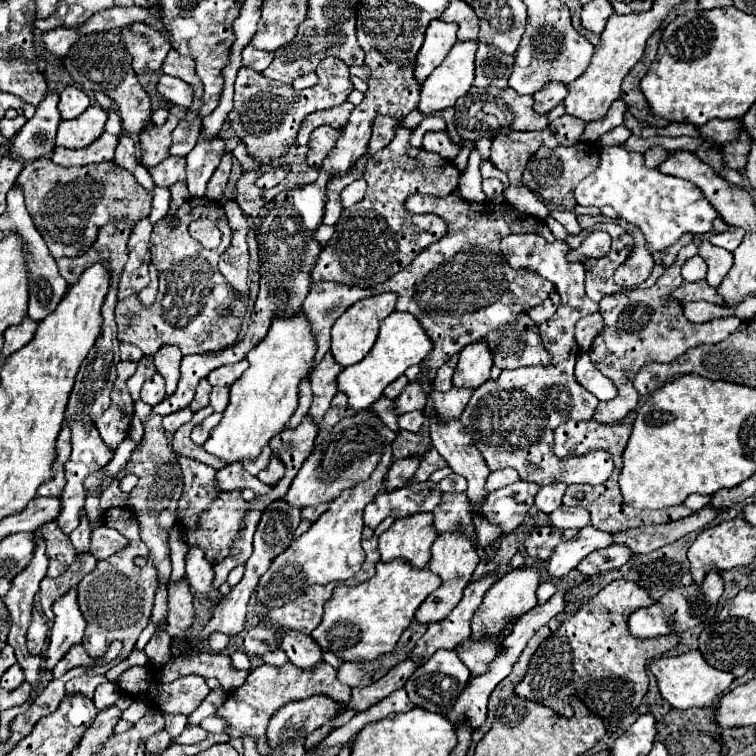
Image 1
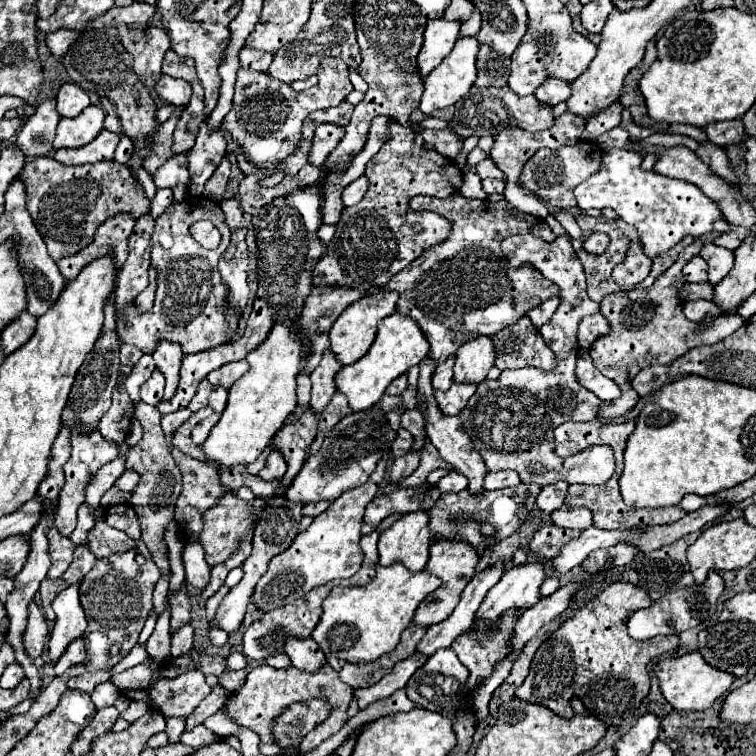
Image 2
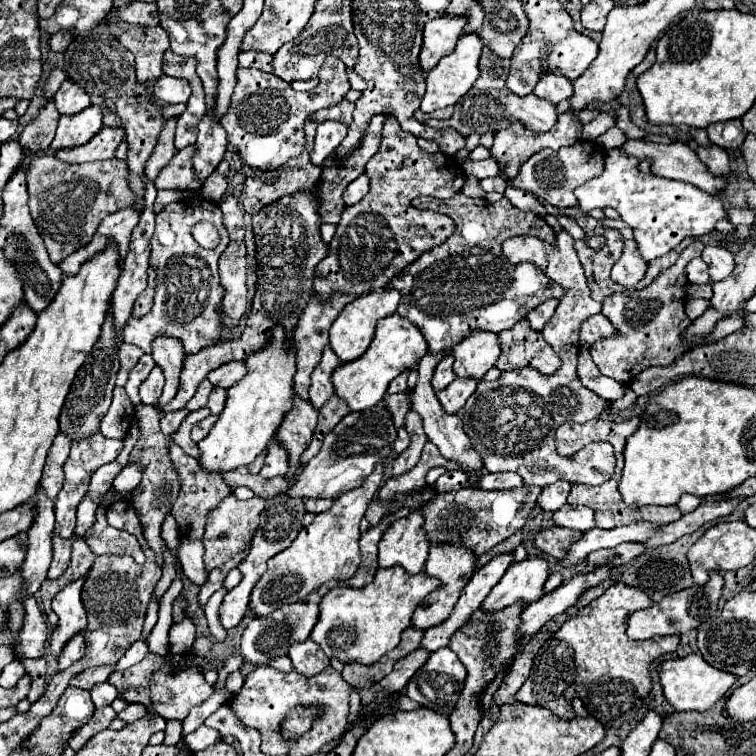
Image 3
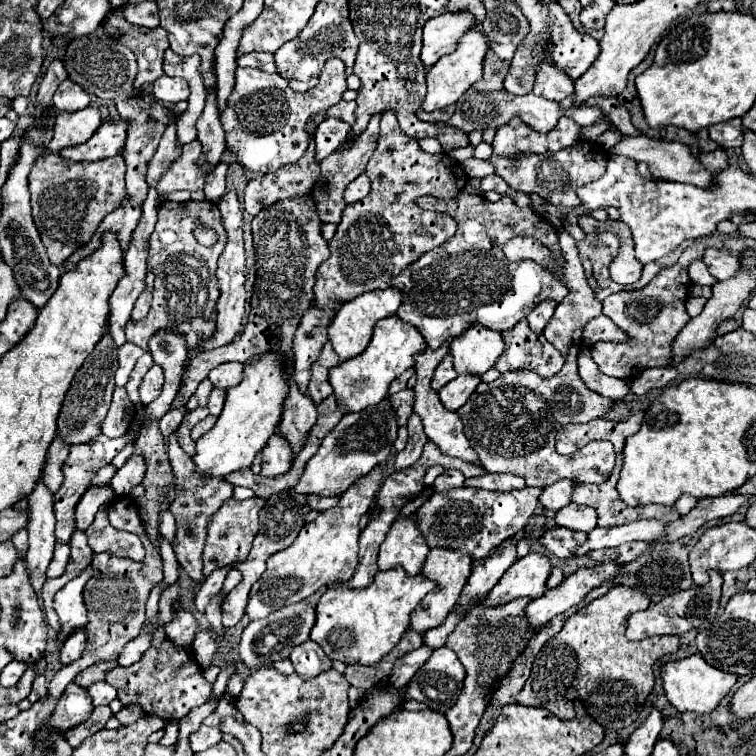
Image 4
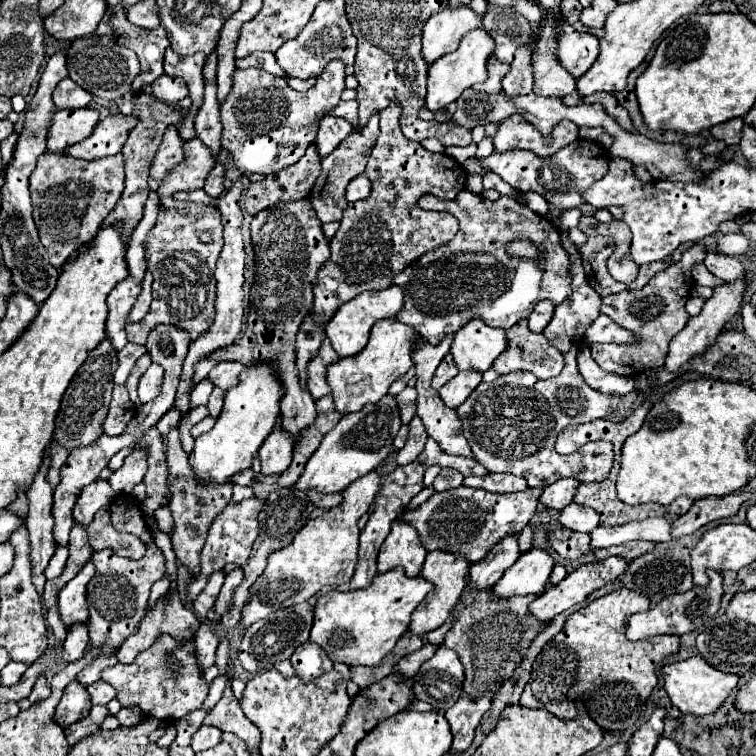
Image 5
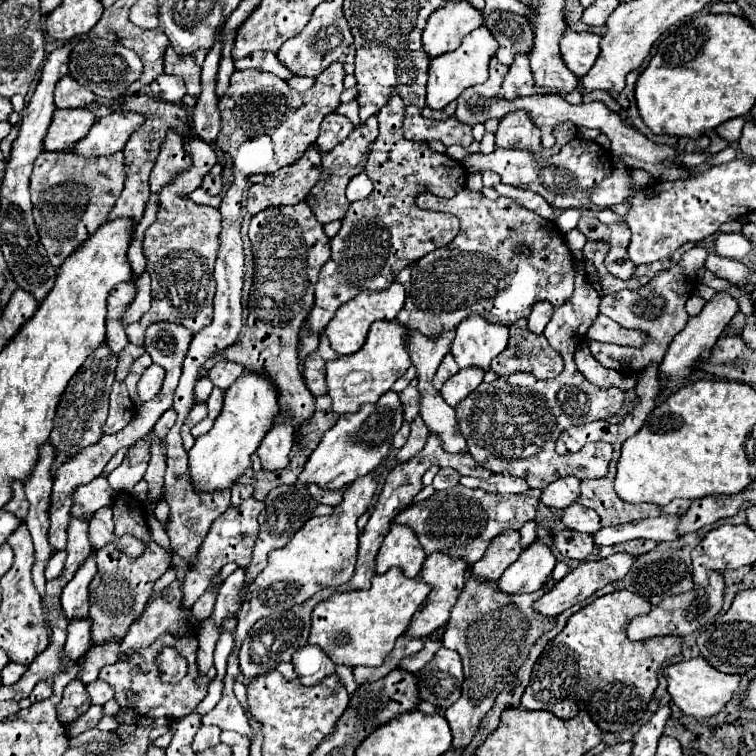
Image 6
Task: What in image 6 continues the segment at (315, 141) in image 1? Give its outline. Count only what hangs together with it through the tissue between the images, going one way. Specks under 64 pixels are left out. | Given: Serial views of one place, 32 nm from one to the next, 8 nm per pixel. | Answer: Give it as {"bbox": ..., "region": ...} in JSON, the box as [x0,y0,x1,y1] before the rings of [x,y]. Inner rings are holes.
{"bbox":[316,112,354,152],"region":[[[332,112],[332,114],[324,116],[322,130],[320,130],[320,136],[318,136],[316,144],[320,146],[320,150],[328,152],[336,144],[340,144],[342,140],[346,140],[352,130],[354,130],[354,124],[346,116],[340,116],[340,114]]]}

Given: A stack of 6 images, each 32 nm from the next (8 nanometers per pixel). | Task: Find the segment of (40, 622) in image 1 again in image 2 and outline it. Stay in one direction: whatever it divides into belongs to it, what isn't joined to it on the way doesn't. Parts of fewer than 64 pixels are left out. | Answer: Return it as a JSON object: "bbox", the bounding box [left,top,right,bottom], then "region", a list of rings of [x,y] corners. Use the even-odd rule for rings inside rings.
{"bbox":[22,600,48,658],"region":[[[32,600],[30,604],[28,604],[28,624],[26,624],[26,630],[24,630],[24,634],[22,634],[26,654],[28,654],[30,658],[42,656],[46,638],[48,638],[46,618],[42,616],[42,612],[40,612],[40,608],[38,608],[36,602]]]}

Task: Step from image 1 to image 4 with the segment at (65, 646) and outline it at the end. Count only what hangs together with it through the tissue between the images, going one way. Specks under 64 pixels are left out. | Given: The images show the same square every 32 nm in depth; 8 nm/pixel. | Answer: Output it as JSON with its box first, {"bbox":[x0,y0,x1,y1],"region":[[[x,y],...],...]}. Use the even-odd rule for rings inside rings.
{"bbox":[54,566,92,640],"region":[[[92,566],[84,568],[80,576],[70,580],[54,598],[54,608],[62,624],[62,640],[76,628],[86,626],[88,612],[84,604],[84,586],[92,578]]]}

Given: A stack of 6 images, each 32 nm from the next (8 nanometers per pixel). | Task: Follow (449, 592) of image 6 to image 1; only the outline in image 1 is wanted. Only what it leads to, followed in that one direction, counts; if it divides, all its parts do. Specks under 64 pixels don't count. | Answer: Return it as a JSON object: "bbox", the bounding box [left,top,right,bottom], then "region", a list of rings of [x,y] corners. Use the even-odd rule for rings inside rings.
{"bbox":[416,534,480,626],"region":[[[460,534],[438,536],[436,542],[432,544],[432,558],[428,562],[428,570],[442,578],[442,586],[436,592],[432,592],[424,600],[424,604],[420,604],[420,608],[416,610],[416,622],[428,626],[438,620],[444,620],[452,612],[452,608],[456,608],[456,604],[460,602],[462,590],[472,580],[472,574],[474,574],[474,568],[478,566],[478,562],[480,562],[480,556],[476,552],[476,546],[466,536],[460,536]]]}

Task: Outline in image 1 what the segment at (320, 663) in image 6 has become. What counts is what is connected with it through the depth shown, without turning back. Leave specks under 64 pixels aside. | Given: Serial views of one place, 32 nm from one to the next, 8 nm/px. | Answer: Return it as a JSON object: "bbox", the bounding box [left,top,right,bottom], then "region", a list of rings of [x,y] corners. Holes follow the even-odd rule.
{"bbox":[280,632,322,670],"region":[[[288,632],[280,640],[280,648],[288,654],[294,666],[304,670],[312,670],[316,664],[322,662],[322,648],[316,644],[312,636]]]}

